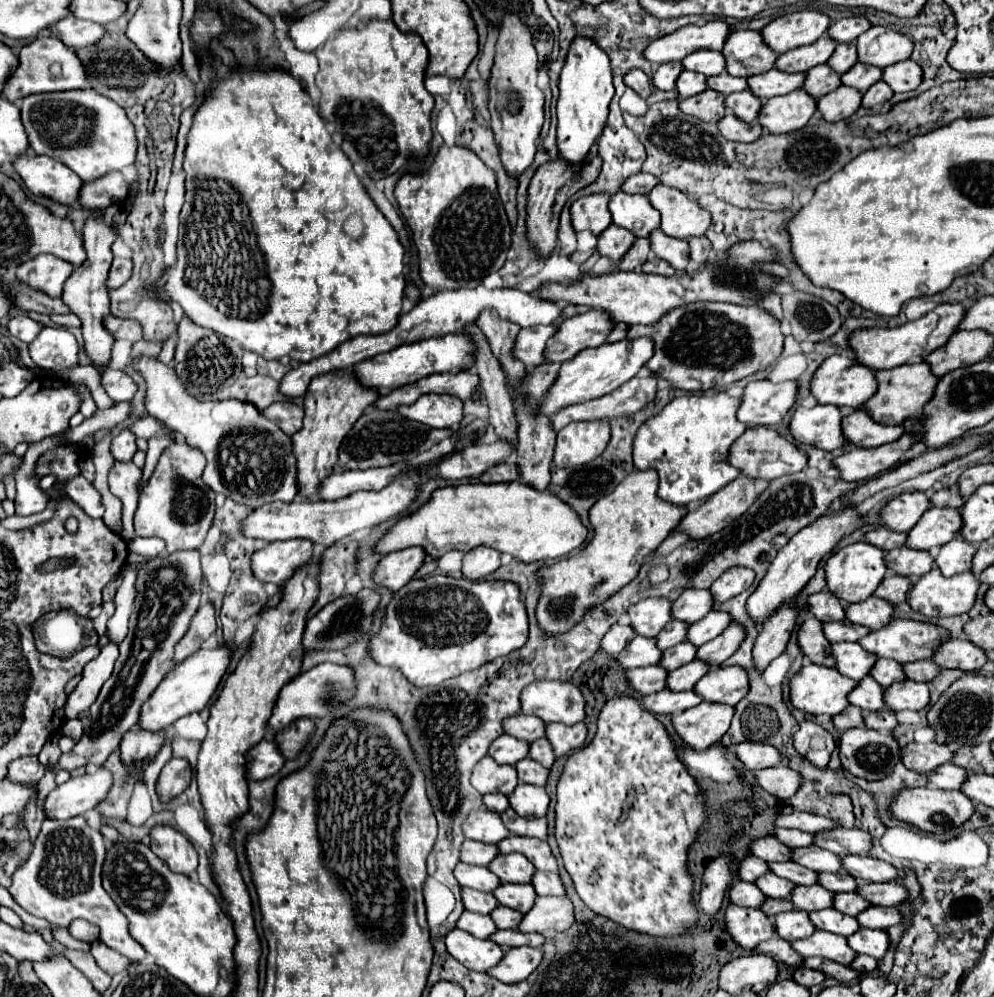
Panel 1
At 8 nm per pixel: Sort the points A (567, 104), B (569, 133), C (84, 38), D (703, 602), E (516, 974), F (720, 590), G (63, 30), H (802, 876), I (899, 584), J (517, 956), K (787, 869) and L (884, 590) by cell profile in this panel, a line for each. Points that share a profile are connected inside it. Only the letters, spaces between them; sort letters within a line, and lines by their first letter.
A B
C G
D
E J
F
H K
I L

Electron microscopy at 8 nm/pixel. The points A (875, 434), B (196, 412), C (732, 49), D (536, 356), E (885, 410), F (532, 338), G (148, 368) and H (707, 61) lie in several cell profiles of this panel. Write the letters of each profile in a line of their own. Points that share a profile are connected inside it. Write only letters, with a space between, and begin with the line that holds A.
A
B G
C
D F
E
H

